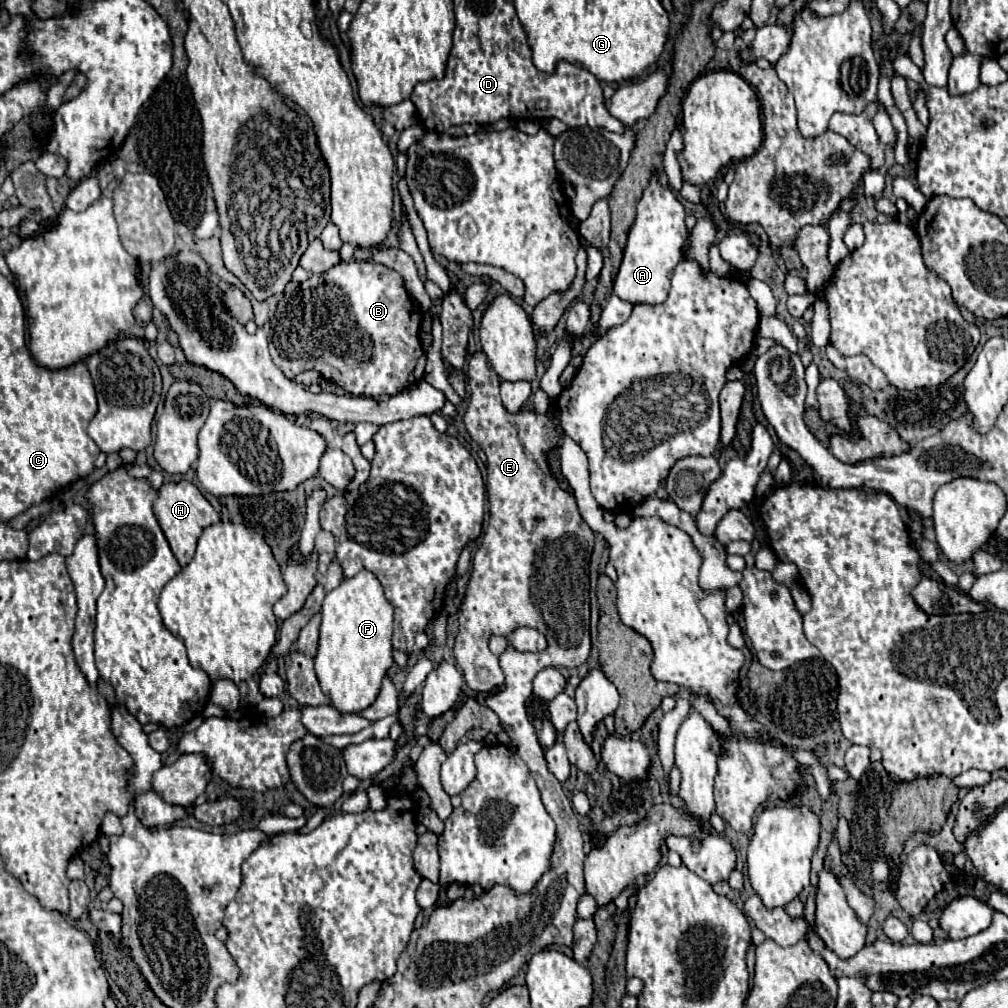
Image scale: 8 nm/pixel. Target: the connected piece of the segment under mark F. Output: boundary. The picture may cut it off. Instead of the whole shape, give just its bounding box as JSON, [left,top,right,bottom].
[315,569,393,713]

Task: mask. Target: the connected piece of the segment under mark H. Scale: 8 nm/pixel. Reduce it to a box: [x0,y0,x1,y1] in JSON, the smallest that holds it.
[153,481,220,567]

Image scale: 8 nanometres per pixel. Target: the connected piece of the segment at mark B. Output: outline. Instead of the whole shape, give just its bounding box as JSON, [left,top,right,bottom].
[271,261,425,397]

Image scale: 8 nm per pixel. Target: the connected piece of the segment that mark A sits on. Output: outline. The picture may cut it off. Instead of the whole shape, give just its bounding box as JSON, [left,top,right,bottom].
[613,177,685,305]

